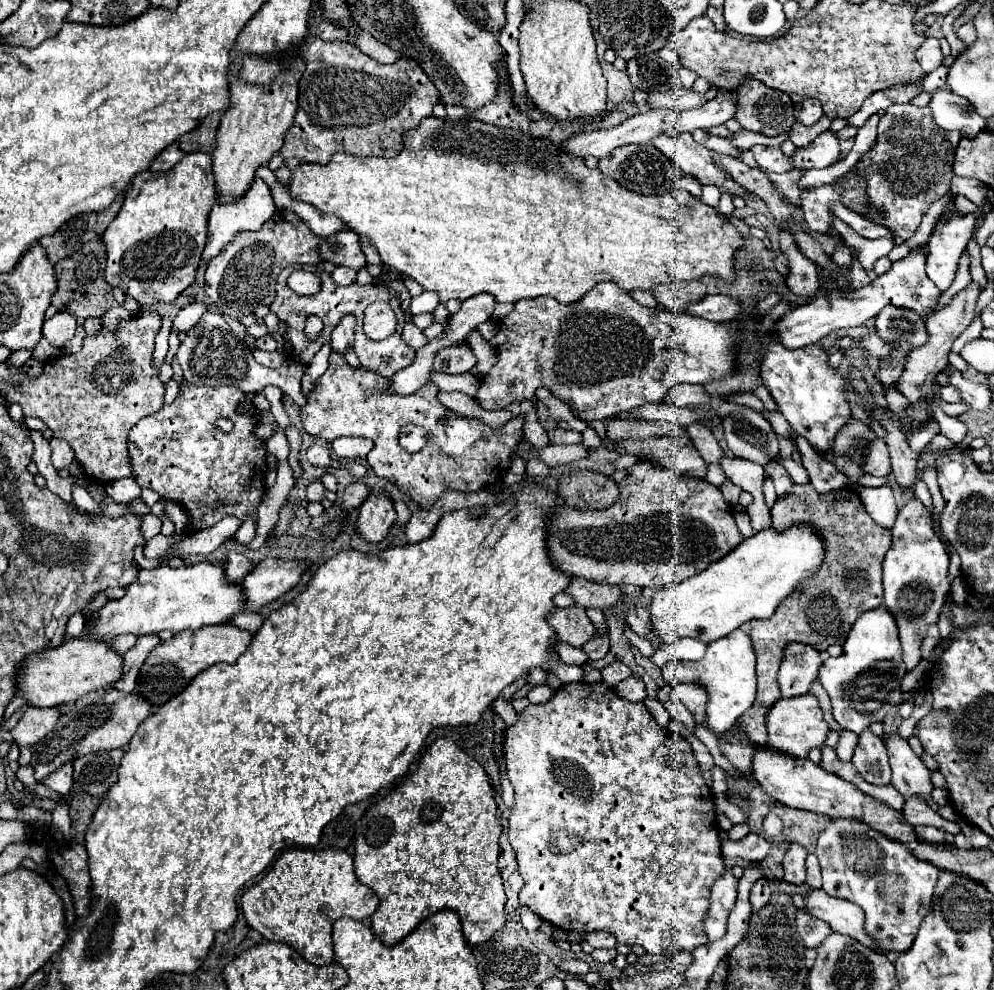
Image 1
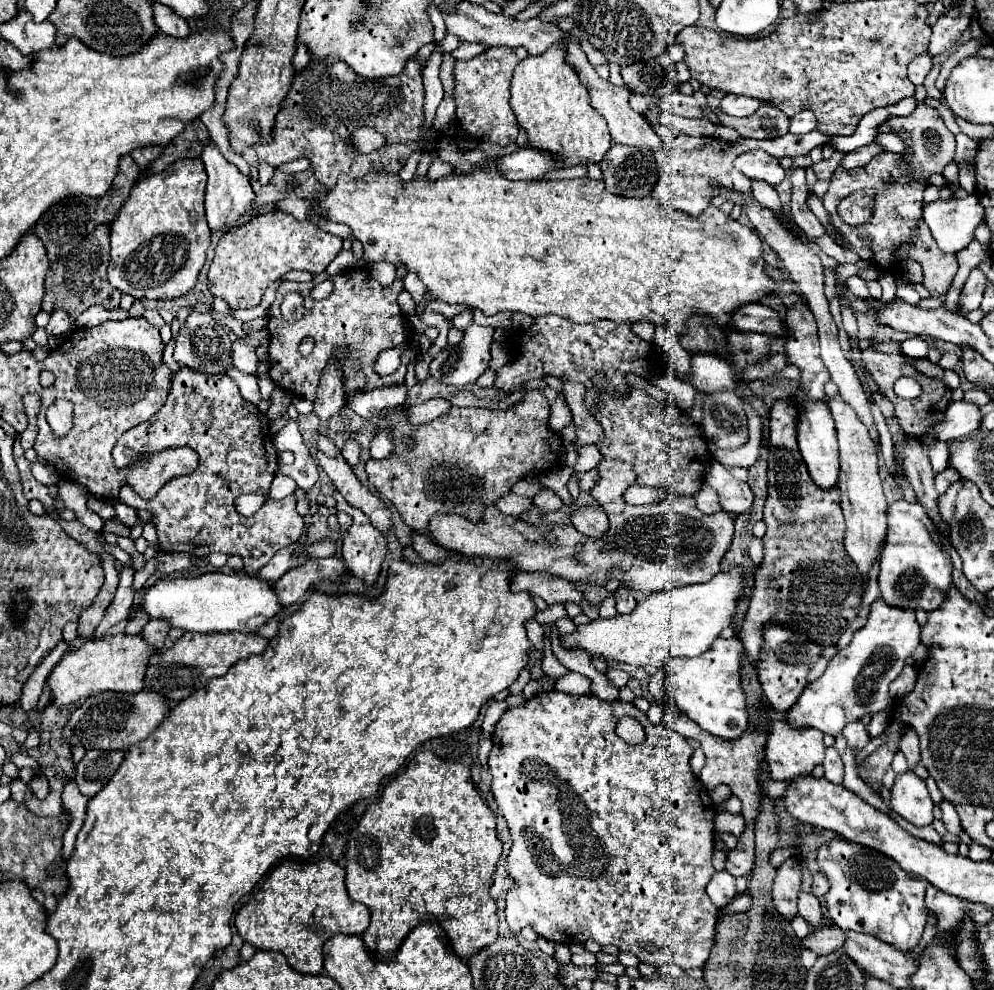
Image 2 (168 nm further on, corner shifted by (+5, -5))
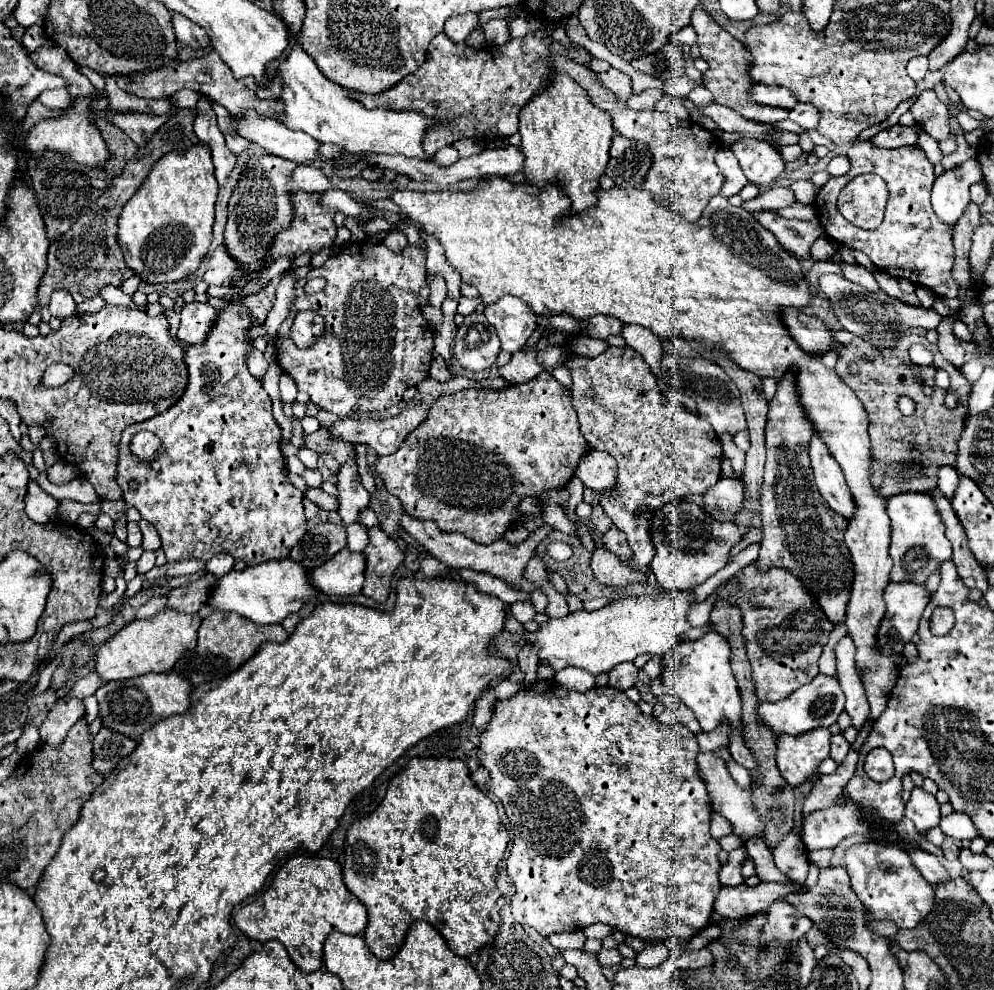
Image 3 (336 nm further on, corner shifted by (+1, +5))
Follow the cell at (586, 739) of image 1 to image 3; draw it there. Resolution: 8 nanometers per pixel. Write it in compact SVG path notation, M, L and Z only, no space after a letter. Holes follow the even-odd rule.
M546 679L518 691L508 699L496 701L492 719L480 733L478 749L482 751L480 763L490 773L486 787L504 805L504 811L510 819L510 829L514 833L507 871L516 887L512 913L518 923L534 927L542 937L548 937L552 933L578 931L592 923L608 923L626 935L638 937L640 941L666 941L670 937L682 937L688 941L710 923L712 905L722 887L718 881L720 843L710 835L710 803L706 797L706 789L702 789L702 781L698 781L698 773L694 773L694 753L698 751L694 733L690 733L682 725L664 727L656 717L644 717L640 713L640 707L632 703L624 691L612 687L594 687L586 693L578 693L558 685L554 679ZM550 863L560 863L556 867L560 867L562 871L566 869L568 873L554 873Z

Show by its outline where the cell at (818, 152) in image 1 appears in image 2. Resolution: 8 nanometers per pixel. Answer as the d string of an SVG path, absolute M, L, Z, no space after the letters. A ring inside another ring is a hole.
M870 143L870 145L866 145L866 147L860 147L860 149L852 151L852 153L846 153L844 159L840 161L840 167L844 167L844 169L862 167L862 165L866 165L866 163L876 155L876 153L880 153L880 151L882 151L882 149L880 149L878 145Z

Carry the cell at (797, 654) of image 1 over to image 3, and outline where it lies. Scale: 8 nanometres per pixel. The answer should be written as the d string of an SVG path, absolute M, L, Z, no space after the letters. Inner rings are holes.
M750 563L716 589L716 601L728 601L742 609L742 637L752 665L754 691L760 701L780 701L818 675L818 659L834 623L818 609L818 601L804 583L784 567L760 571L756 563Z

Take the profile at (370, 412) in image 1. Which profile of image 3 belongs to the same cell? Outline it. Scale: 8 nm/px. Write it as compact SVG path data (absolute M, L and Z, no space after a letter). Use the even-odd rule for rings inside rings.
M542 371L536 379L510 385L502 391L488 389L464 389L452 395L442 395L430 407L426 421L418 425L410 439L406 439L394 455L378 457L376 475L384 481L388 493L400 499L402 509L422 521L434 521L444 533L462 533L476 543L494 543L502 539L508 529L514 529L522 521L520 503L524 499L540 501L544 505L558 505L570 497L564 489L580 459L586 455L588 445L580 433L578 415L572 407L572 393L564 389L548 371Z

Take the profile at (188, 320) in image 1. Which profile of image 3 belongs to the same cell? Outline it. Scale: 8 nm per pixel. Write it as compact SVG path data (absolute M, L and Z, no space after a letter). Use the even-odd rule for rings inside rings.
M252 349L250 357L248 357L248 369L250 369L250 373L252 373L254 377L258 377L258 379L266 373L268 361L264 359L264 355L262 355L258 349Z

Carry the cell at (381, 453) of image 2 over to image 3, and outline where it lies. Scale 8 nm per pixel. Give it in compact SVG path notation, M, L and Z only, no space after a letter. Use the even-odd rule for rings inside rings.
M412 407L382 421L342 419L326 429L332 441L340 439L352 445L366 443L374 447L378 455L390 455L402 445L406 435L426 419L426 415L426 407Z

